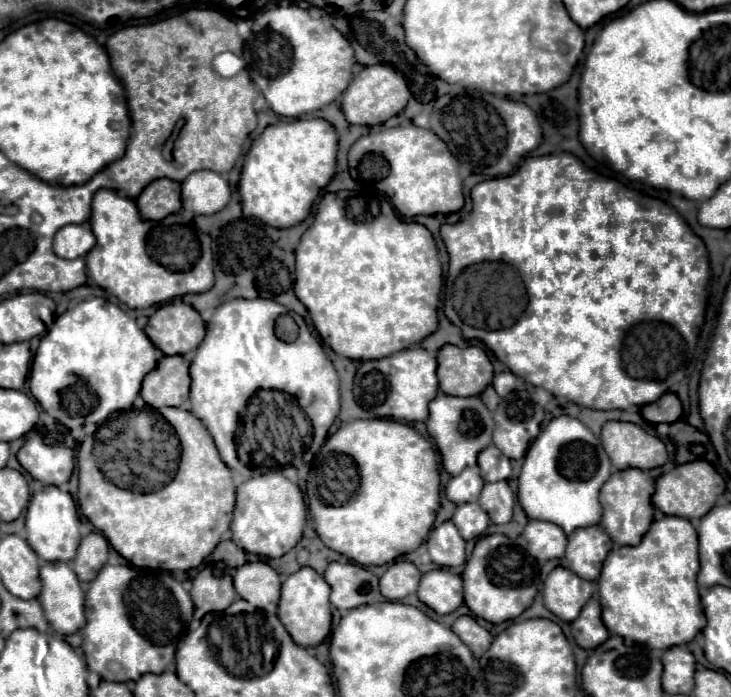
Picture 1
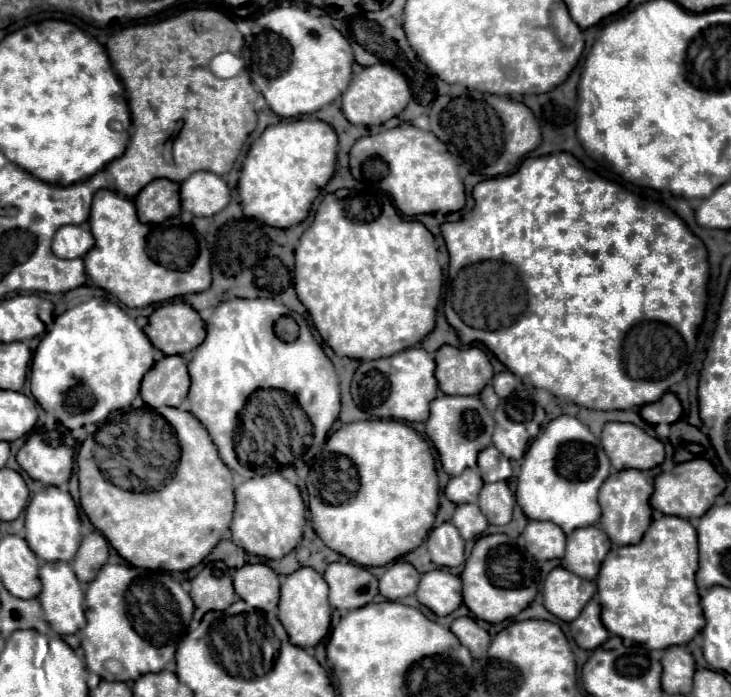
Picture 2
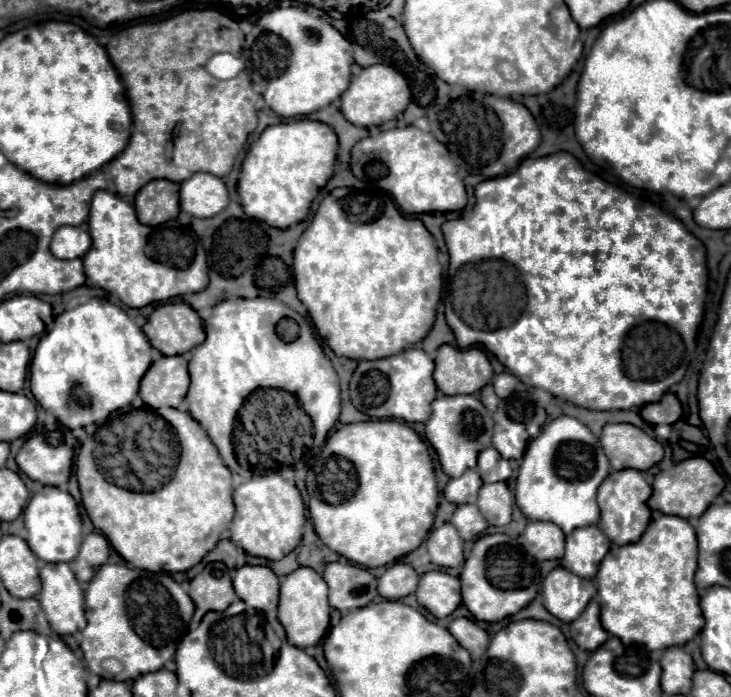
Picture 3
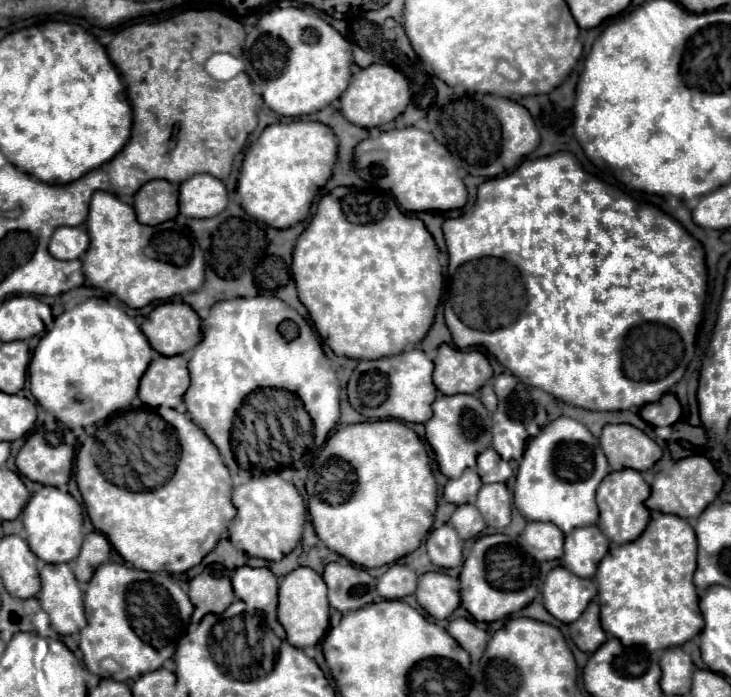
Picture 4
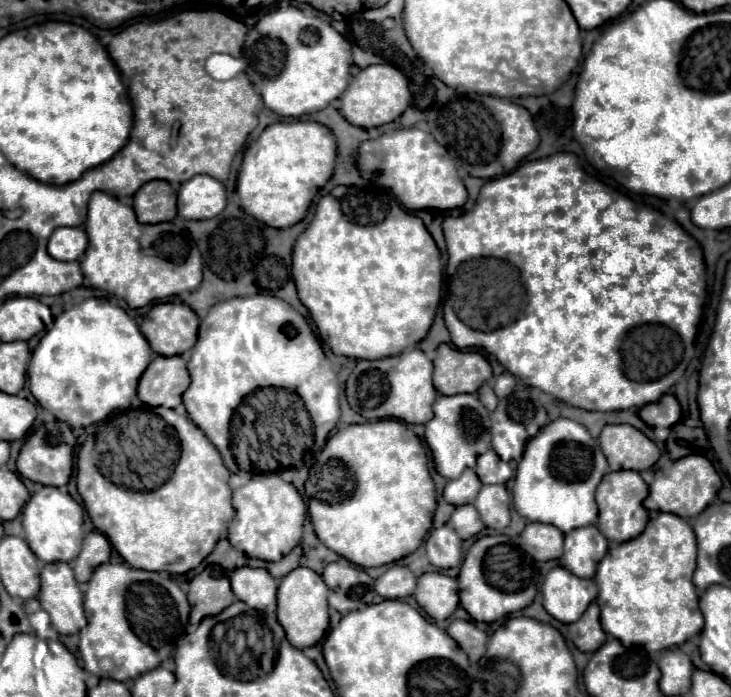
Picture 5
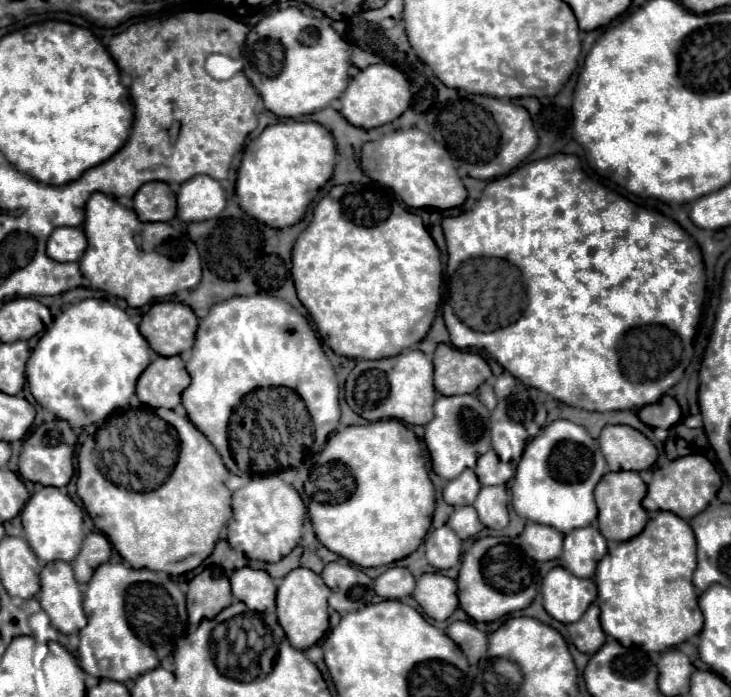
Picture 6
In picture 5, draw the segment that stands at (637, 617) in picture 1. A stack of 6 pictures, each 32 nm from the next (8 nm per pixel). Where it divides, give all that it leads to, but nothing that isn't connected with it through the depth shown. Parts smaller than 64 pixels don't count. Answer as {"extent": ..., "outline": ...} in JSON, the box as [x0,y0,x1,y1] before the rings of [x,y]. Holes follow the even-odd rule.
{"extent":[596,514,704,652],"outline":[[[658,514],[646,526],[646,530],[624,544],[612,544],[608,556],[600,560],[596,572],[598,598],[600,604],[600,622],[606,634],[618,638],[624,646],[644,646],[648,652],[666,650],[670,646],[680,646],[692,636],[696,636],[704,618],[698,608],[698,594],[692,584],[692,574],[696,570],[696,536],[688,522],[676,514]]]}

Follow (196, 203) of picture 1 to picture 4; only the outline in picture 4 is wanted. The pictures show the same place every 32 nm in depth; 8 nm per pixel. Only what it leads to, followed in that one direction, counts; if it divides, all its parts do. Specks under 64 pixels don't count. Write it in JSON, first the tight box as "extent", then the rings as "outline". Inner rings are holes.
{"extent":[180,174,228,218],"outline":[[[196,174],[180,184],[180,214],[190,218],[212,218],[228,204],[222,180],[212,174]]]}

